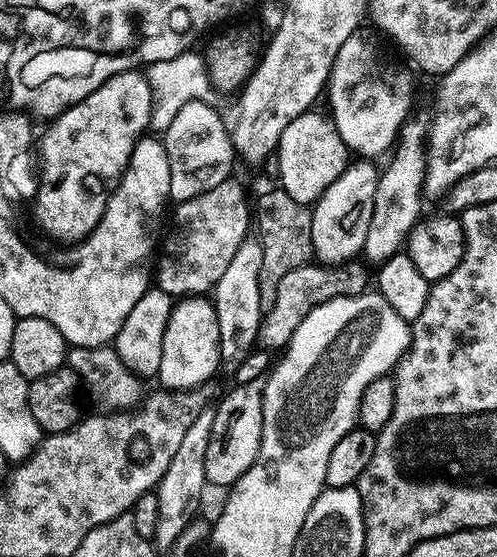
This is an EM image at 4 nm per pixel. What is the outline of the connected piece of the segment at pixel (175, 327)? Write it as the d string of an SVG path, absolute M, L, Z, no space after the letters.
M182 297L170 310L168 325L164 329L164 349L160 353L160 369L156 376L163 388L171 391L189 391L201 388L218 371L222 359L220 325L217 323L216 309L213 302L206 297Z

